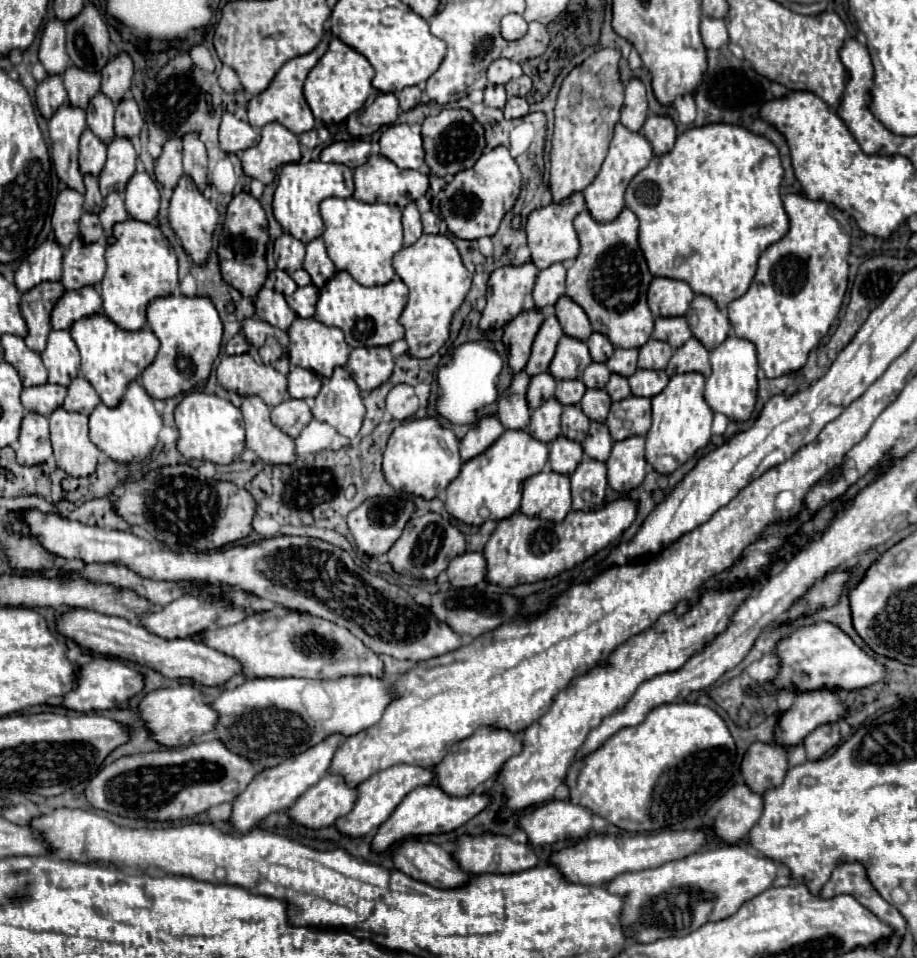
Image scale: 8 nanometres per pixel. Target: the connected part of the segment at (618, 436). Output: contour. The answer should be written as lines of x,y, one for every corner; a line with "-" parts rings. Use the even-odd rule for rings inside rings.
631,394
625,400
613,402
605,422
613,440
623,440
633,434
645,436
651,426
651,398

